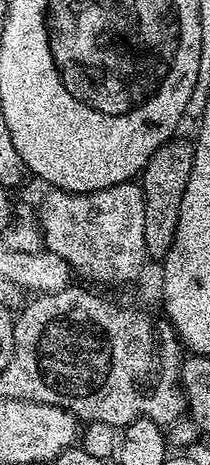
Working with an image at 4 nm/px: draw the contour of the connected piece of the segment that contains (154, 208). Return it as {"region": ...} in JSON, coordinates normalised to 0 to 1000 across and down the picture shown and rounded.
{"region":[[[862,295],[781,308],[700,346],[690,366],[662,378],[662,400],[690,417],[690,465],[700,467],[700,544],[710,557],[781,559],[786,546],[824,538],[833,492],[862,469],[852,454],[871,441],[871,415],[890,415],[890,389],[910,381],[919,353],[914,305],[876,308]]]}

